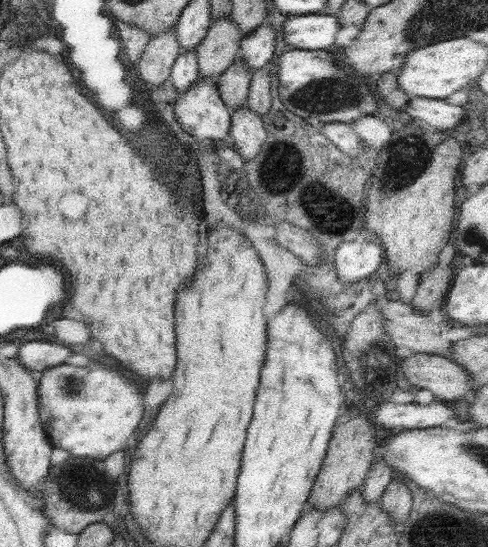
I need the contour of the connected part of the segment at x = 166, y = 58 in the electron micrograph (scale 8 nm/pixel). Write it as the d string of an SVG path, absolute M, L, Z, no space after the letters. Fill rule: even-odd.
M172 27L155 38L149 37L133 70L145 88L158 88L168 80L171 65L180 52Z

